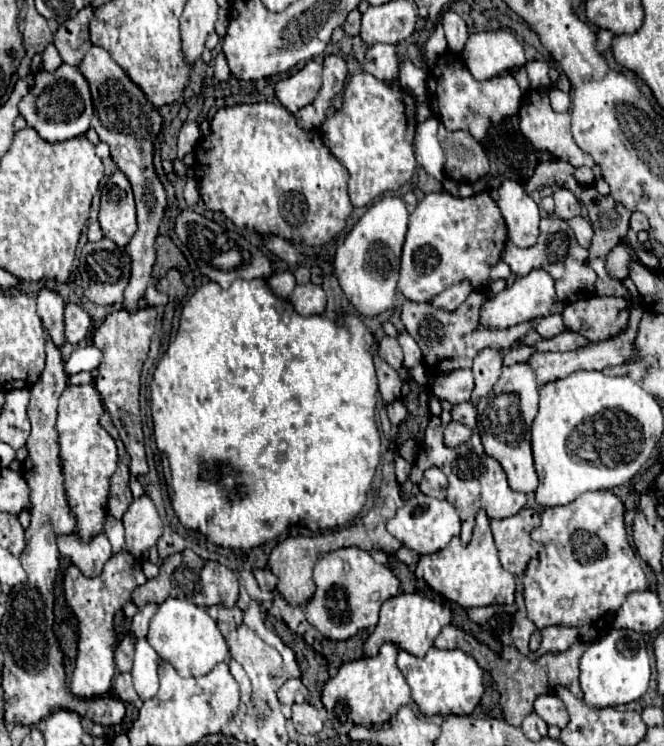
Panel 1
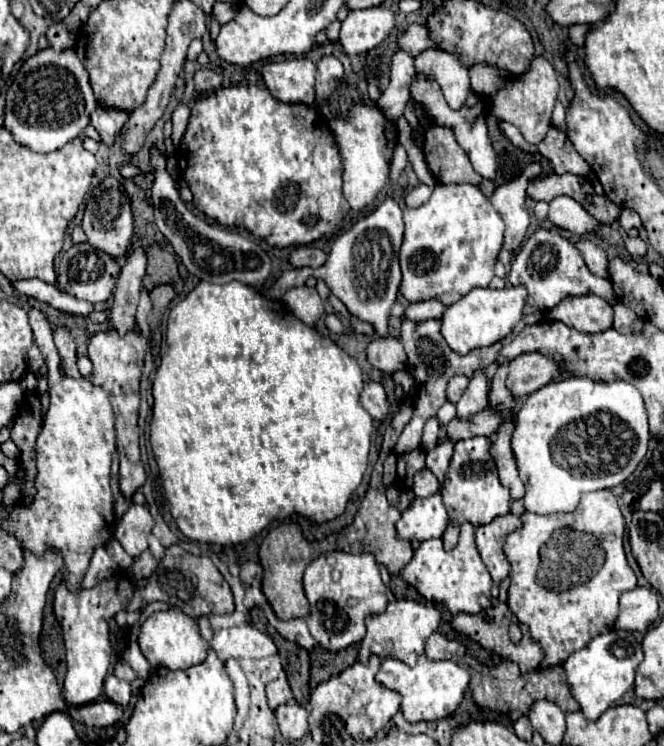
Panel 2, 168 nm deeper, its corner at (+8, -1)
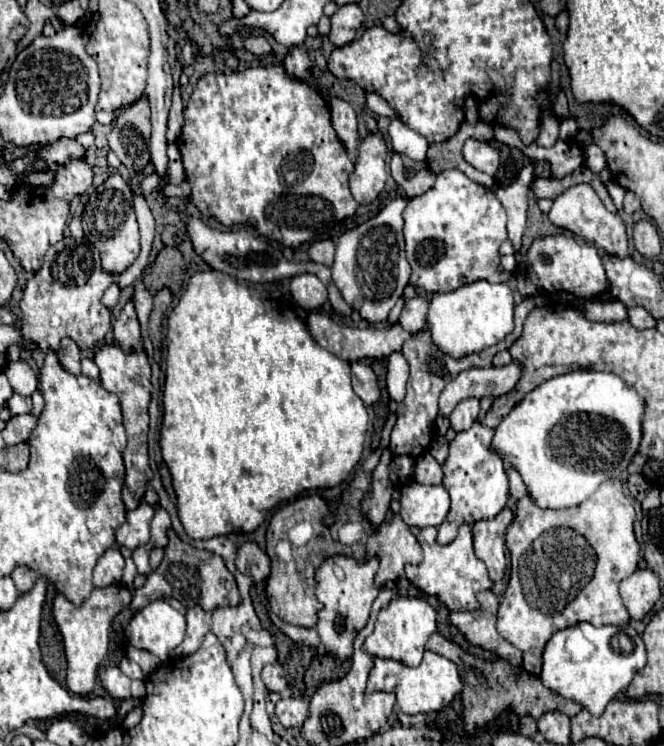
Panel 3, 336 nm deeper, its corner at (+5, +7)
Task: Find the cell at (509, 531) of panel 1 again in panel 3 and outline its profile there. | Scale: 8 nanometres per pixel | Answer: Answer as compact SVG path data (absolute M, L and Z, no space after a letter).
M503 508L491 520L479 520L473 524L475 554L487 564L491 580L501 580L505 574L505 530L513 522L513 512Z

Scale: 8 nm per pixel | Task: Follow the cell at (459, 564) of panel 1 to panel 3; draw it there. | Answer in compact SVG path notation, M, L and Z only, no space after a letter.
M463 524L459 528L457 538L447 546L437 544L437 528L423 528L419 532L417 540L419 540L421 550L423 550L423 562L405 566L405 576L411 580L411 584L415 584L417 588L421 588L423 592L427 592L431 596L437 596L449 610L479 608L477 594L483 592L483 590L491 590L493 582L489 578L485 562L479 560L473 552L471 526Z

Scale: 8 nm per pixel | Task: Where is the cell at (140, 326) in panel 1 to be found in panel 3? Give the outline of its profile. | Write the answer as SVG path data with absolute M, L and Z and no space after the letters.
M101 344L95 350L95 364L101 372L101 384L105 390L113 392L119 396L121 400L121 410L123 410L123 422L127 428L127 448L123 452L123 460L125 460L125 482L123 482L123 502L127 506L127 510L137 508L137 504L143 498L145 486L151 480L153 472L149 468L149 456L147 456L147 430L149 430L149 414L147 414L147 406L151 400L151 368L149 368L149 360L145 352L139 350L131 350L125 352L121 346L117 344Z

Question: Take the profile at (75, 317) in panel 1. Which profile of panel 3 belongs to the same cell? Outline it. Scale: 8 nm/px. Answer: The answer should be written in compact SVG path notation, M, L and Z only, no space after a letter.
M63 338L61 346L59 346L59 362L65 370L69 370L71 374L79 374L81 372L81 350L71 338Z

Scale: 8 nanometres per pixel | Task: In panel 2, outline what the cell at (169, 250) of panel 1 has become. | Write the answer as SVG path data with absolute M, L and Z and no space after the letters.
M152 244L146 250L146 256L148 256L146 274L150 278L144 278L144 290L150 292L154 286L160 286L160 284L170 284L170 286L178 288L178 284L182 280L180 280L180 274L178 274L176 258L172 254L168 254L166 250L162 250L158 244Z

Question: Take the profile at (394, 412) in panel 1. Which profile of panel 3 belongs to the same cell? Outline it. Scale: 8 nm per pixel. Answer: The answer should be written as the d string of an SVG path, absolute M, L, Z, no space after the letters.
M353 362L351 364L351 376L353 376L353 390L355 390L355 394L367 406L373 406L373 404L377 404L381 400L381 388L379 388L377 376L371 370L371 366L367 366L363 362Z

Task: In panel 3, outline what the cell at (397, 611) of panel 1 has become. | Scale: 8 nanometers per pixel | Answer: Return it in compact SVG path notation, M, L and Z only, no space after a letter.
M395 598L395 600L389 602L389 606L385 606L379 612L377 622L375 622L375 630L373 630L371 636L367 636L363 648L371 656L393 658L393 660L401 660L409 666L417 666L423 658L427 638L437 628L435 618L437 618L435 608L421 598Z

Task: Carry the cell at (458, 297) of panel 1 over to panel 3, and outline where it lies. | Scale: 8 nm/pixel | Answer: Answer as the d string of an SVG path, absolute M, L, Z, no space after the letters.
M419 294L419 296L405 302L403 312L399 316L399 324L407 332L415 334L415 332L423 330L427 324L427 310L429 310L429 298L425 294Z

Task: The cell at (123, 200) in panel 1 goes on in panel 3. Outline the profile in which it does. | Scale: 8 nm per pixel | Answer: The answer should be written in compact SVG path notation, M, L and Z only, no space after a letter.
M111 174L97 190L89 196L83 212L83 230L87 240L101 252L105 272L121 274L129 268L139 254L139 226L133 210L133 192L127 180L119 174Z

